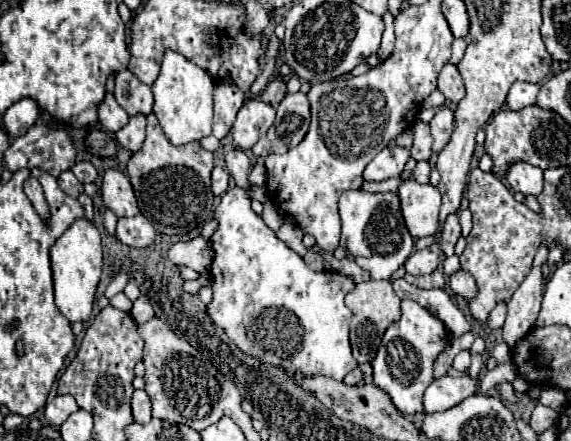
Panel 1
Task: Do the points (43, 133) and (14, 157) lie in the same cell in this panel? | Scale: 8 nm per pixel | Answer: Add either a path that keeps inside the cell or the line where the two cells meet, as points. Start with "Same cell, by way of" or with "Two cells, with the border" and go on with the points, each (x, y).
Same cell, by way of (25, 141), (13, 149)

